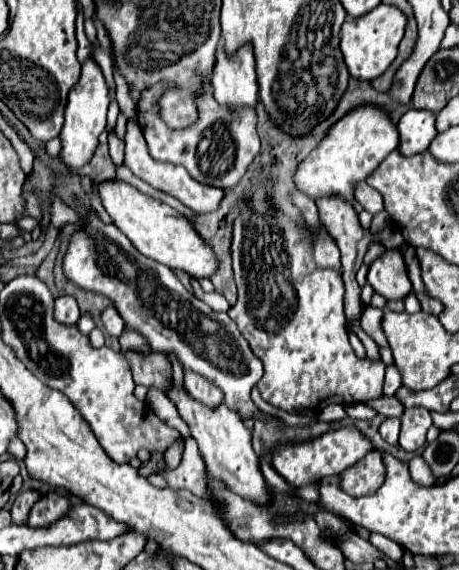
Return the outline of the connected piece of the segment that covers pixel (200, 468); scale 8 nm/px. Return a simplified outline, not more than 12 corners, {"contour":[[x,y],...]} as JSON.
{"contour":[[194,437],[186,439],[180,465],[164,477],[206,501],[204,459]]}

